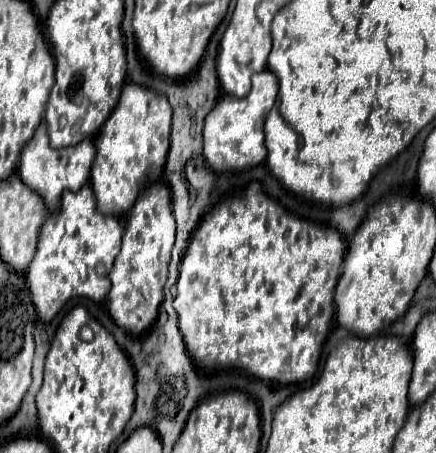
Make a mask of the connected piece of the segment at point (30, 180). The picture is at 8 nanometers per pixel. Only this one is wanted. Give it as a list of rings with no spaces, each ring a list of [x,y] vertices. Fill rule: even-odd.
[[[41,123],[33,139],[21,151],[19,177],[23,179],[23,183],[27,183],[27,187],[31,187],[35,193],[43,197],[47,211],[55,211],[55,207],[59,207],[59,195],[65,189],[79,191],[79,187],[85,187],[89,183],[89,177],[91,177],[89,171],[91,171],[93,157],[95,157],[95,147],[91,139],[83,139],[83,143],[67,147],[67,149],[51,149],[45,123]]]

